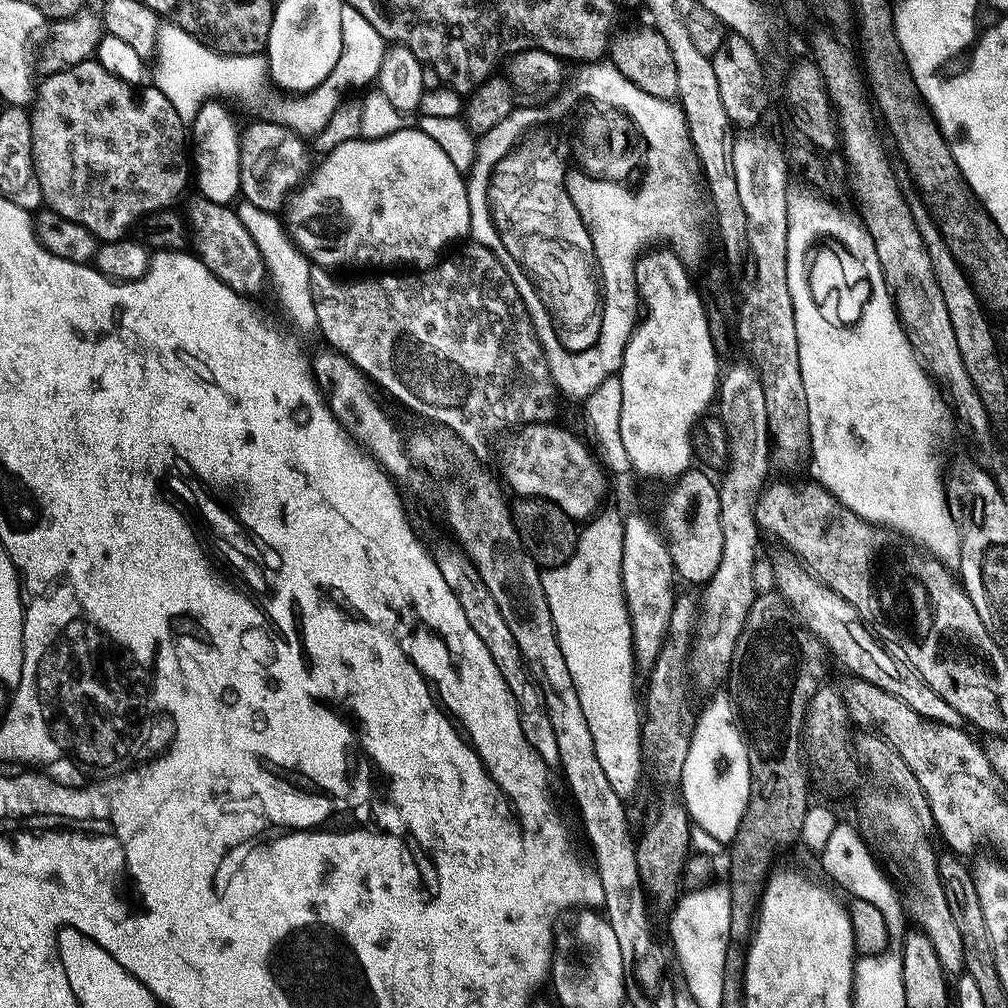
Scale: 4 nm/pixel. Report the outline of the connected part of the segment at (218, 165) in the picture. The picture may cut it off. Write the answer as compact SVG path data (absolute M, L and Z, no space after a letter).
M209 101L200 108L198 114L190 124L190 158L192 161L192 172L194 184L197 184L197 193L212 202L229 205L233 197L236 198L240 191L240 150L239 133L232 129L232 118L225 105L219 101Z

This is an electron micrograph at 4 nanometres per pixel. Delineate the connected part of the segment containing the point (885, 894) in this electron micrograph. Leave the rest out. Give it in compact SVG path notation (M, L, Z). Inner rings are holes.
M839 821L831 831L830 838L824 849L818 853L818 860L824 867L824 872L840 888L845 888L853 901L862 899L870 902L882 914L882 919L888 931L888 939L893 945L903 945L906 935L906 913L898 890L889 880L876 858L868 849L867 842L860 837L860 830L851 821Z

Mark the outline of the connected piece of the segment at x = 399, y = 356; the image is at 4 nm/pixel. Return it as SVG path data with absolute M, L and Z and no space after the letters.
M472 242L468 246L461 260L452 260L449 264L441 263L415 274L372 274L369 280L356 280L353 284L339 284L329 269L312 266L310 290L316 315L315 327L320 328L321 334L332 343L331 347L335 351L341 352L347 360L354 362L354 366L360 369L373 385L381 384L398 403L405 404L410 411L417 412L420 416L425 416L428 419L425 421L433 425L450 429L455 436L464 439L473 452L480 454L484 448L484 432L492 432L495 428L512 430L525 424L543 424L551 421L555 417L552 415L556 412L555 396L558 396L558 390L553 383L543 348L535 336L529 305L515 288L506 266L502 266L502 262L498 262L498 258L482 245Z

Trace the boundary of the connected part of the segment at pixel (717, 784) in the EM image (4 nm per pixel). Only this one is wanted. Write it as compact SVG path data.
M709 699L705 704L696 729L693 727L690 732L689 753L679 774L678 789L684 795L682 803L689 821L724 846L737 834L742 814L746 814L747 765L725 702Z

